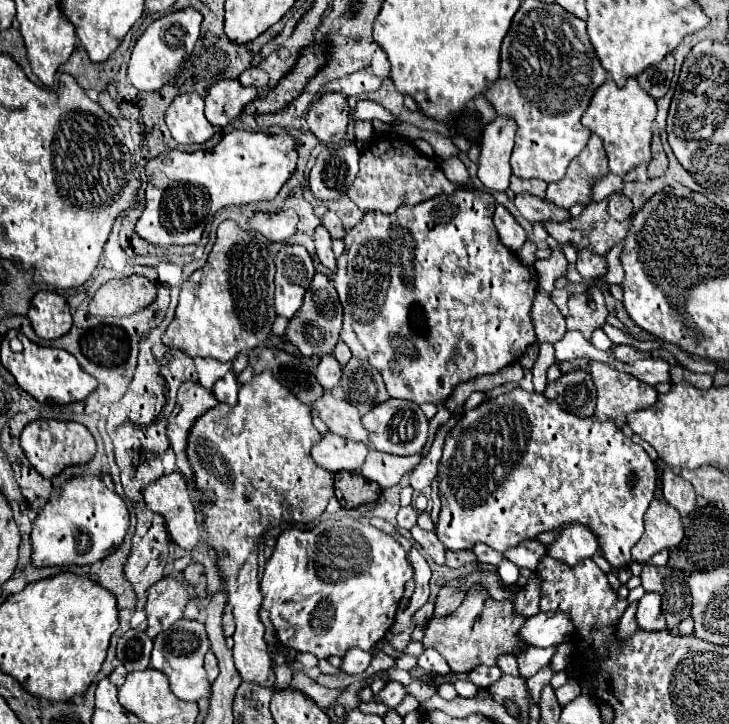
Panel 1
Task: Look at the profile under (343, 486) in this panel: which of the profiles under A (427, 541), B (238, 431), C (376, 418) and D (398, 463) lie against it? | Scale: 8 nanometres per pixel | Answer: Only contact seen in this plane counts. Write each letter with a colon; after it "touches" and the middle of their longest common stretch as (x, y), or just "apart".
A: apart
B: touches (333, 484)
C: apart
D: touches (370, 480)

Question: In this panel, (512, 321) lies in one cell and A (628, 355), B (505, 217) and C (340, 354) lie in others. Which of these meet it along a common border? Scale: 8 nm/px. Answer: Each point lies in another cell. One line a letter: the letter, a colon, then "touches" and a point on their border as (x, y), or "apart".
A: apart
B: touches (497, 231)
C: touches (348, 346)

